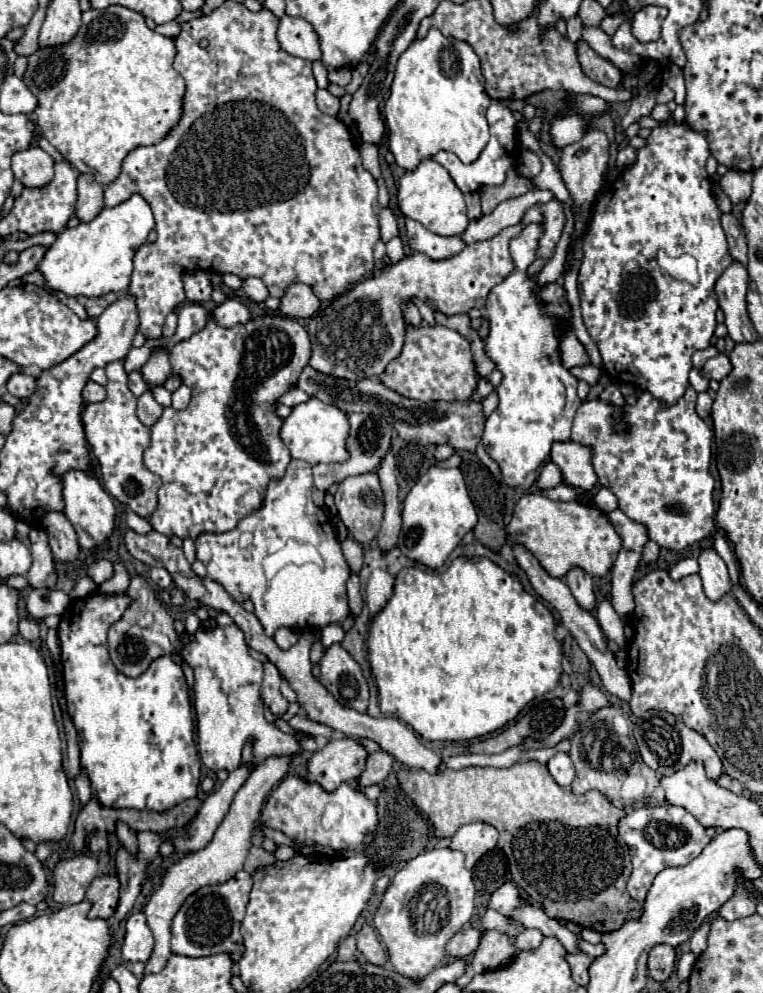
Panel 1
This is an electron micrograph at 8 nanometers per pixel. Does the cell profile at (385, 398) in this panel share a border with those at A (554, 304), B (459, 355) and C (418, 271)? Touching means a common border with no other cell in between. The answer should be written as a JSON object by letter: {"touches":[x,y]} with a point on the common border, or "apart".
{"A":{"touches":[483,430]},"B":{"touches":[419,400]},"C":{"touches":[339,377]}}

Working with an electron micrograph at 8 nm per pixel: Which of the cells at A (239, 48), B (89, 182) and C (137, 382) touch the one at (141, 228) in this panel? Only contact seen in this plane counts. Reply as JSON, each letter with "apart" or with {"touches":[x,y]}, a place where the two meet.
{"A":{"touches":[145,202]},"B":{"touches":[94,216]},"C":"apart"}

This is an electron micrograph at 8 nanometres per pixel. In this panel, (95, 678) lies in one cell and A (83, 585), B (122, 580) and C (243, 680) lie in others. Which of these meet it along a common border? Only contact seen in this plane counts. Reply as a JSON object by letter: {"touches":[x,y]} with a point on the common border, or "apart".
{"A":{"touches":[84,596]},"B":{"touches":[109,594]},"C":{"touches":[195,728]}}

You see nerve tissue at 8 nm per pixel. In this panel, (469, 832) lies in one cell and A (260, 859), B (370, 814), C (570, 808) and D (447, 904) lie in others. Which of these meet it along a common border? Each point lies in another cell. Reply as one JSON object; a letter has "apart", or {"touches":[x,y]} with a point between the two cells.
{"A":"apart","B":"apart","C":{"touches":[483,822]},"D":{"touches":[464,857]}}

